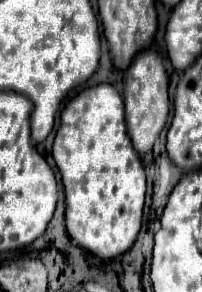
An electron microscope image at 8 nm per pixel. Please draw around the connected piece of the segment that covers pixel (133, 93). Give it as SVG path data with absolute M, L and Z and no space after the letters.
M143 50L133 64L125 70L125 88L123 88L123 100L125 100L125 122L127 132L133 142L133 148L143 156L149 152L161 134L167 116L169 116L169 76L163 66L163 58L155 50Z

